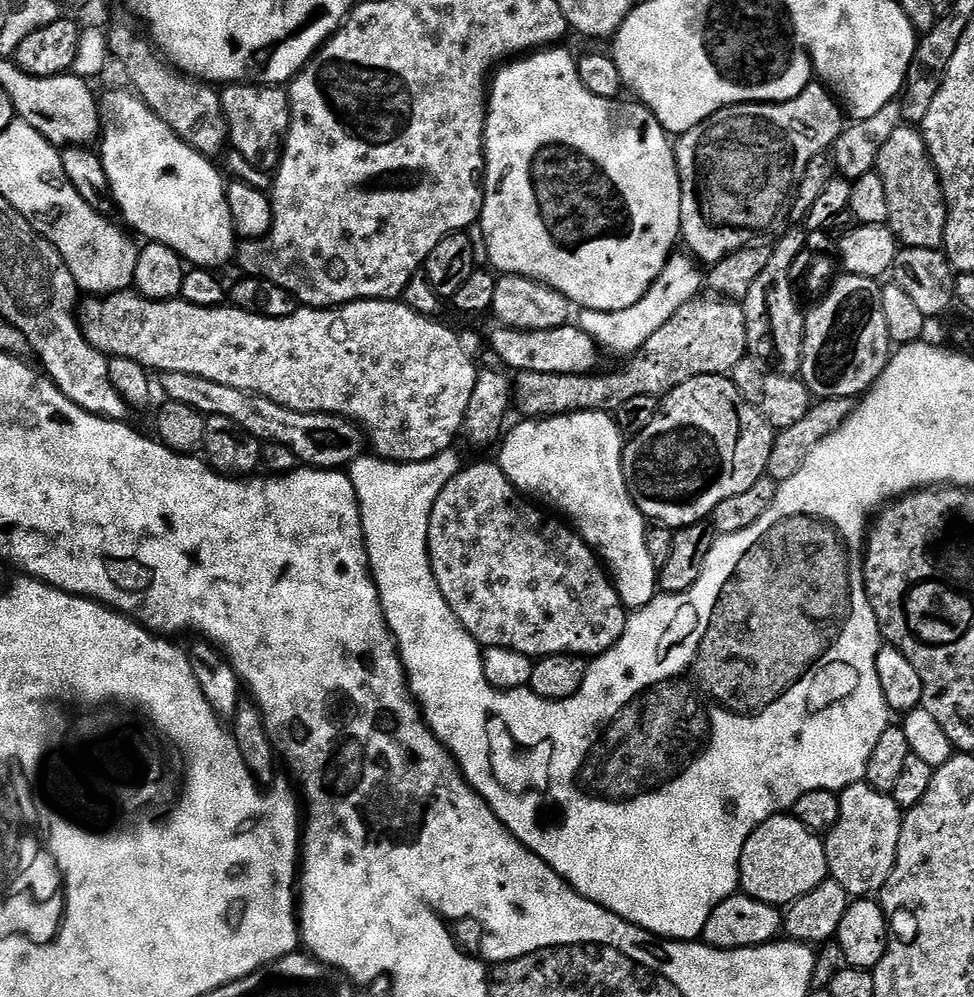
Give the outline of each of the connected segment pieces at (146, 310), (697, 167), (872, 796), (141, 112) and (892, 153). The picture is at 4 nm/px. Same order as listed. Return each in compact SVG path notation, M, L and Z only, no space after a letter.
M135 290L126 292L115 292L103 298L88 296L79 305L78 319L80 329L94 346L94 350L103 352L111 358L130 358L138 362L142 367L156 374L166 372L177 372L178 374L198 374L198 378L210 378L210 382L222 382L222 386L234 386L234 390L246 390L259 396L270 398L270 402L278 402L278 406L286 406L290 410L299 412L329 412L335 416L344 416L348 420L355 420L364 433L371 451L379 456L381 460L396 460L400 464L413 464L414 462L426 462L433 460L438 454L449 451L452 444L461 435L464 426L464 415L466 405L470 402L470 393L474 391L474 382L478 371L477 361L471 360L462 350L458 343L457 329L447 328L439 324L439 319L429 318L410 310L399 299L389 298L386 300L354 300L350 304L341 304L335 308L313 308L311 306L300 306L294 314L286 318L270 318L259 316L253 312L247 312L241 308L221 306L218 308L207 308L206 306L194 306L182 299L174 300L147 300Z
M809 82L792 100L781 104L735 104L730 111L716 112L690 131L679 133L674 151L680 175L680 235L682 244L689 248L685 249L701 265L711 266L738 250L753 247L759 236L775 226L780 207L784 203L785 207L797 191L806 162L827 153L845 127L846 116L835 95L825 85Z
M867 782L851 784L839 793L839 798L838 820L823 837L828 875L848 892L849 897L868 898L879 893L894 870L900 837L896 820L902 810L891 794L879 792Z
M135 91L128 92L108 92L105 96L99 97L100 106L100 131L102 133L98 141L98 151L102 158L102 166L106 166L106 178L110 178L110 190L112 198L118 212L124 215L123 223L137 237L145 236L145 241L161 244L162 246L170 246L170 250L174 250L180 255L181 260L189 265L197 268L207 268L209 270L219 269L219 264L224 264L227 260L231 261L235 257L238 247L238 237L236 235L236 227L230 218L230 206L228 205L228 194L226 191L226 180L220 177L221 169L215 168L213 161L207 156L198 154L198 150L194 150L182 138L178 138L178 134L174 134L174 130L170 130L170 126L166 122L162 122L162 118L158 118L158 114L154 114L154 110L150 110L150 106L146 106L146 102L136 95Z
M899 126L896 128L890 138L887 139L886 144L882 146L874 170L882 178L882 186L886 186L886 203L890 210L887 227L891 228L897 241L906 248L943 249L948 207L944 202L940 176L932 164L932 159L928 157L928 147L924 141L923 131L916 126Z

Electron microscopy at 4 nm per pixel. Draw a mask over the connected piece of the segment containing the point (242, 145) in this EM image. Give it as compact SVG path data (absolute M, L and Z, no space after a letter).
M241 82L227 85L220 92L222 114L226 118L228 127L228 144L233 149L241 152L251 166L258 164L275 165L280 159L280 153L284 147L284 138L288 134L290 108L288 106L288 94L283 87L271 84L257 84L255 82Z

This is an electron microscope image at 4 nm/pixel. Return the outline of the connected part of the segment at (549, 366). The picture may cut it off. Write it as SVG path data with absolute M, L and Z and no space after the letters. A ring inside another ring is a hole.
M572 322L560 328L523 332L517 328L495 326L486 332L486 344L502 363L513 373L533 372L534 374L582 374L597 367L598 349L587 332ZM508 367L508 368L507 368Z

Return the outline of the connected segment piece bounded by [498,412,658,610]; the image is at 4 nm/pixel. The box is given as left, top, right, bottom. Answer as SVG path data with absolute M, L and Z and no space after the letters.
M575 412L565 416L549 416L547 420L524 418L519 422L521 424L517 428L507 429L499 445L498 463L506 478L525 497L541 496L549 504L549 509L557 508L561 512L557 513L592 547L610 573L625 609L635 610L649 604L658 595L658 569L646 550L646 517L628 496L624 477L626 440L615 419L606 412Z

